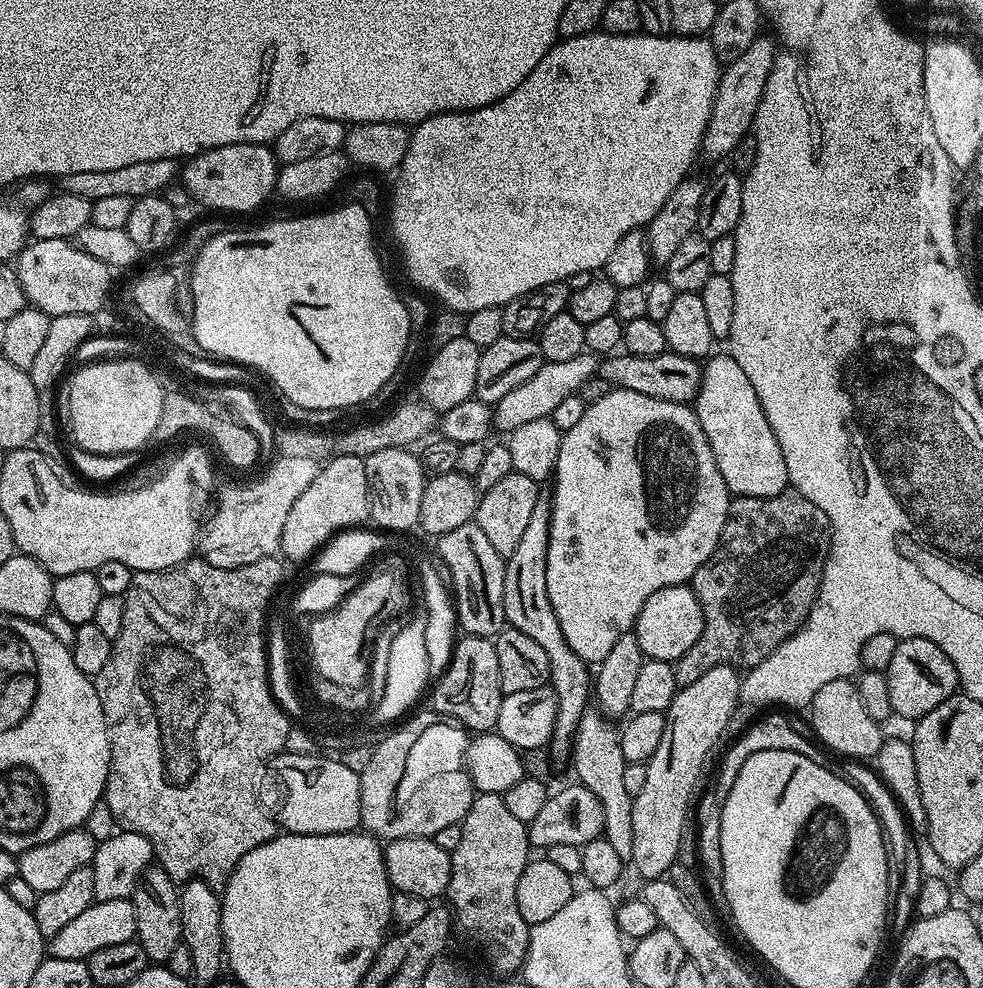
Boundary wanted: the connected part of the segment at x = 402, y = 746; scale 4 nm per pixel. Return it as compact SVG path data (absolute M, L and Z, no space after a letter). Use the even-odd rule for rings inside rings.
M435 710L427 711L428 712L422 713L421 716L413 715L411 718L405 719L403 723L399 725L401 728L398 729L397 732L390 733L380 745L375 745L375 747L372 748L370 763L366 765L366 770L360 773L360 823L363 831L379 838L381 841L387 842L397 840L398 838L410 838L411 836L434 838L438 834L438 830L446 830L446 826L459 824L472 805L474 785L466 767L468 745L470 743L469 729L465 728L463 724L457 724L451 719L441 716L440 713Z

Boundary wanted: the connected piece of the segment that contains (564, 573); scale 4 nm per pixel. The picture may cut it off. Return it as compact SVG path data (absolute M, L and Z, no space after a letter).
M617 387L608 390L605 396L598 397L596 401L591 401L581 420L569 432L561 435L555 480L556 485L550 491L552 517L546 554L546 594L550 594L550 606L554 606L554 614L558 614L558 626L562 626L562 634L570 650L574 650L574 654L578 654L585 664L596 666L606 658L606 654L610 654L614 642L618 642L622 634L633 631L638 614L642 606L646 606L646 598L650 598L650 594L658 594L658 590L666 586L688 584L693 574L708 561L710 554L720 547L720 535L728 517L730 493L714 462L710 442L706 442L706 434L695 411L688 404L666 402L662 398L650 398L650 394Z

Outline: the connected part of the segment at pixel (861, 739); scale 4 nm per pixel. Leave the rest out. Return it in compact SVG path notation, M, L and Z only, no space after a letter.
M851 679L835 680L834 682L826 682L826 686L822 686L822 690L818 690L818 694L814 694L810 705L810 713L812 712L812 728L816 731L815 739L825 744L832 752L837 752L840 756L853 756L856 760L864 760L867 758L875 758L880 752L880 748L884 745L886 733L883 732L881 721L870 718L870 714L866 714L866 706L862 706L862 698L858 698L858 690L855 683Z

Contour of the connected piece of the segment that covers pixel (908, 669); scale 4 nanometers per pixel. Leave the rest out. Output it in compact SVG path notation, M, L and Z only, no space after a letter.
M909 636L900 640L898 650L886 673L890 682L890 706L897 717L915 722L921 720L934 706L946 702L946 698L957 695L960 679L954 670L954 662L942 654L934 642L926 638Z

